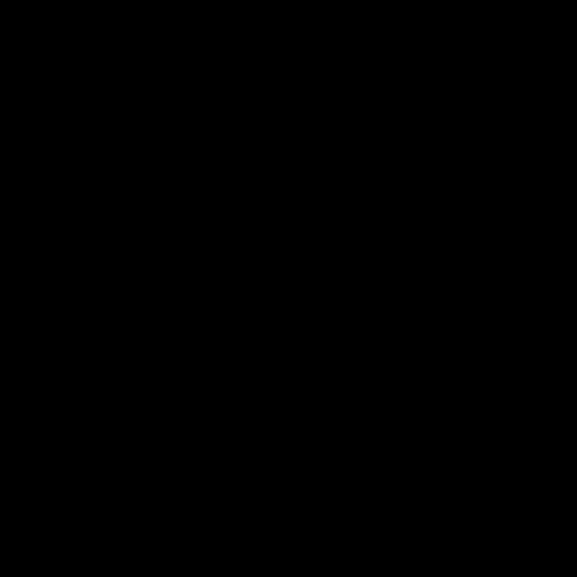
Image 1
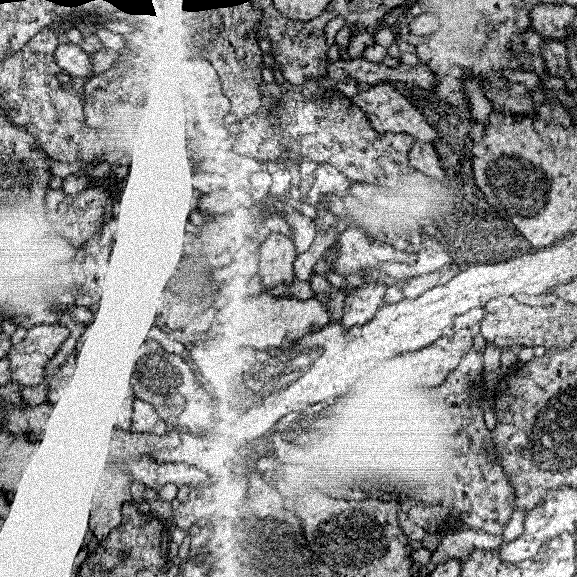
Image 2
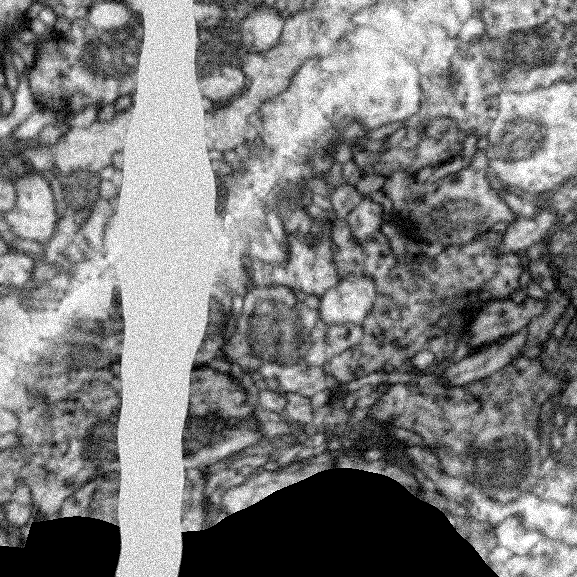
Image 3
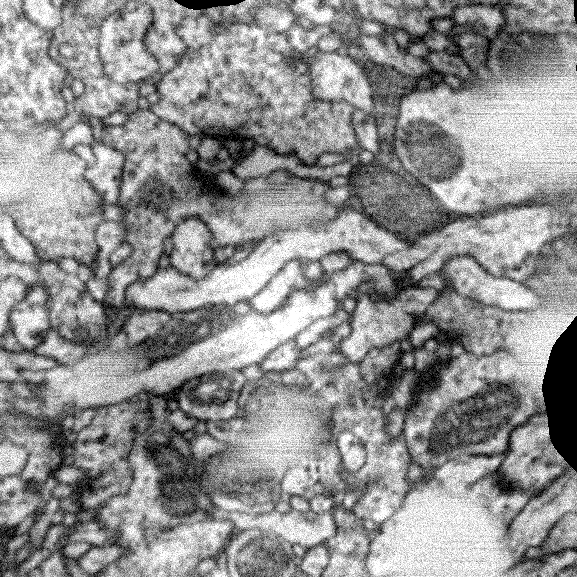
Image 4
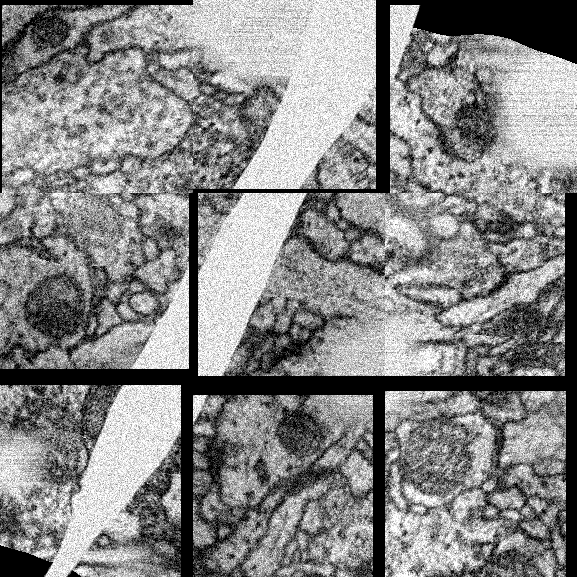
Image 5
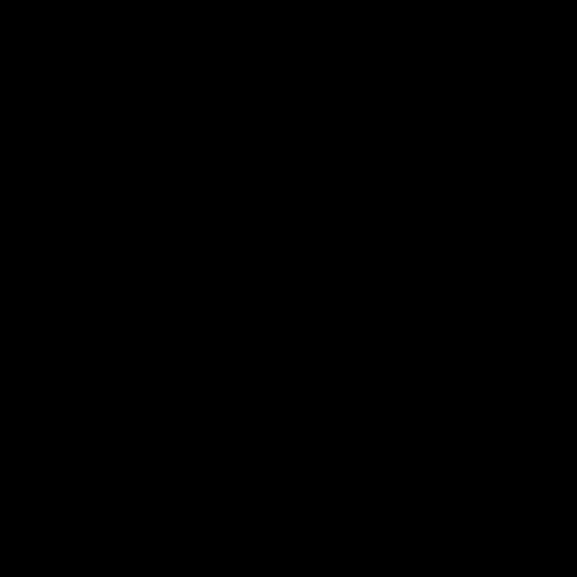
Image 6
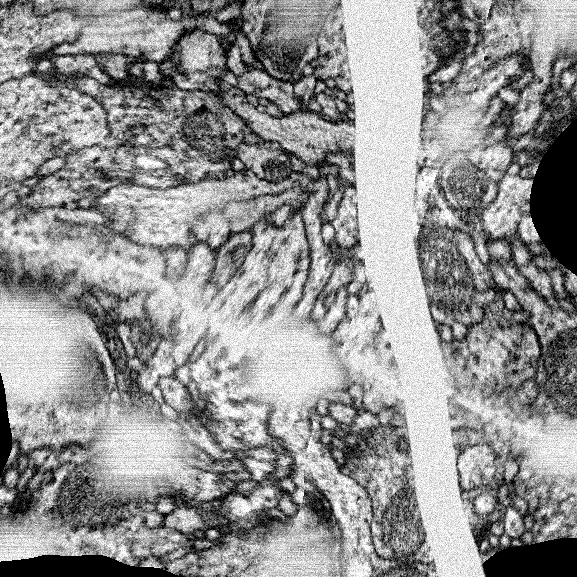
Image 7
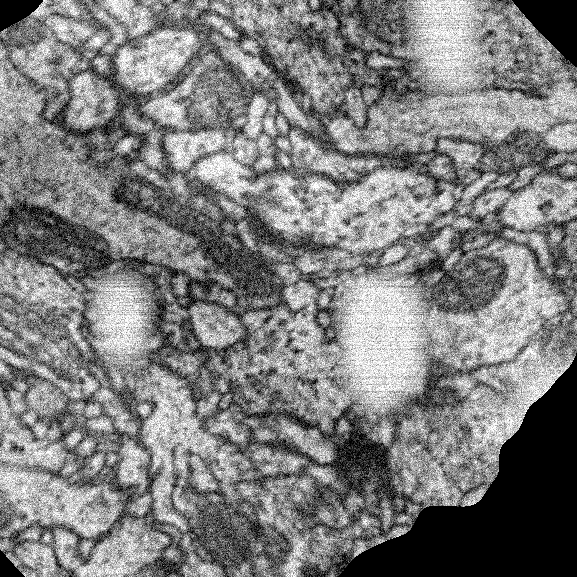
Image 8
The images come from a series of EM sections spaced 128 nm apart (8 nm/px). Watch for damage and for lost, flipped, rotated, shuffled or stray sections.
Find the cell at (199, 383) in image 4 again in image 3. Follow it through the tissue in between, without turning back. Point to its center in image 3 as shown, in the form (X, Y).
(351, 302)

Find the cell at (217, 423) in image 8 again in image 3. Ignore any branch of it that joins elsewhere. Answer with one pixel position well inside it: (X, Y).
(474, 368)

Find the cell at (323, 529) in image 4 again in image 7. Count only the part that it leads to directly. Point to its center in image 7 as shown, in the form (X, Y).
(85, 64)

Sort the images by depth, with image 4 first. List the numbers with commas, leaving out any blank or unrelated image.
4, 2, 7, 5, 8, 3

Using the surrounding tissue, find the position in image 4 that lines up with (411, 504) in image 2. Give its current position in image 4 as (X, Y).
(300, 465)

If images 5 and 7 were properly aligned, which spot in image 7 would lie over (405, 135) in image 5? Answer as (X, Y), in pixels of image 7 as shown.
(247, 56)

